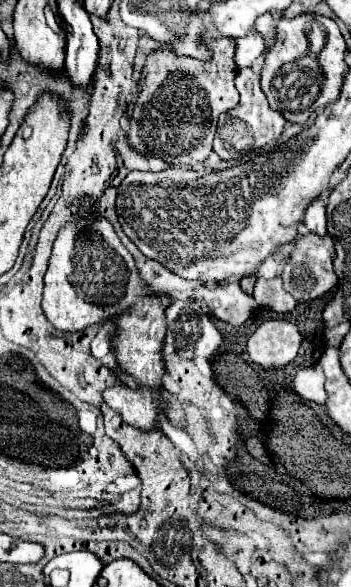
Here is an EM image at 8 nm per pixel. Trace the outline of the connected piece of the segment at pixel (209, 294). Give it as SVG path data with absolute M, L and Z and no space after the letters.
M230 282L228 290L220 286L202 286L196 289L190 298L198 302L206 300L210 314L232 326L242 326L258 308L256 300L248 296L238 282Z

